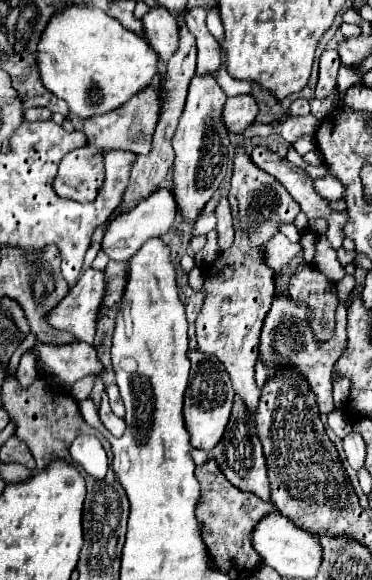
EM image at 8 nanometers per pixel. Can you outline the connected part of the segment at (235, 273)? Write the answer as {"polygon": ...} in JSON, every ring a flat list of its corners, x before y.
{"polygon":[[238,148,234,158,230,208,236,240,232,250,222,252,216,260,216,264,222,262,220,274,208,276,204,284,208,296,196,320,196,334,200,352,216,356,226,366,234,390,242,394,246,406,256,410,260,388,254,382,254,364,258,358,262,324,274,300,274,270,264,264,262,246,278,232,280,224,294,222,300,210,286,188,264,170,258,170,242,148]]}

